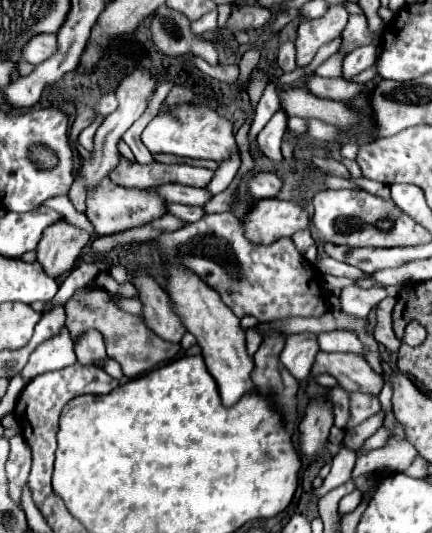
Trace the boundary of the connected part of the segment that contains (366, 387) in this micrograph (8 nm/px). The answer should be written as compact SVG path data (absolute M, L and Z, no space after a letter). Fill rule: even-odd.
M320 351L312 367L312 375L330 373L338 379L340 387L348 393L360 391L368 395L378 395L382 391L382 375L374 373L368 361L356 353L324 353Z

